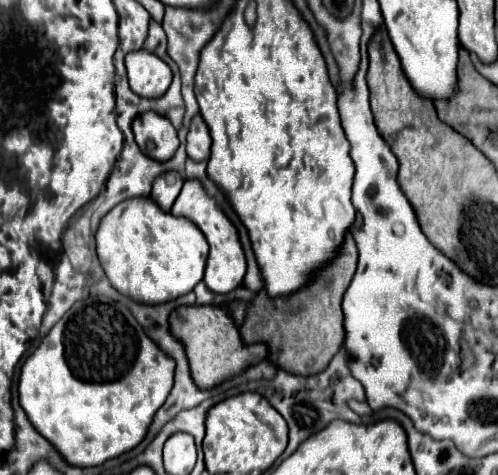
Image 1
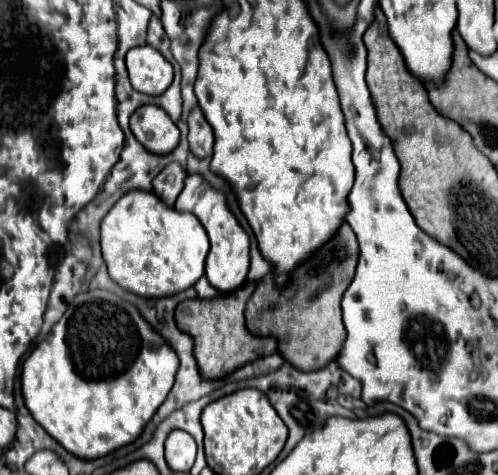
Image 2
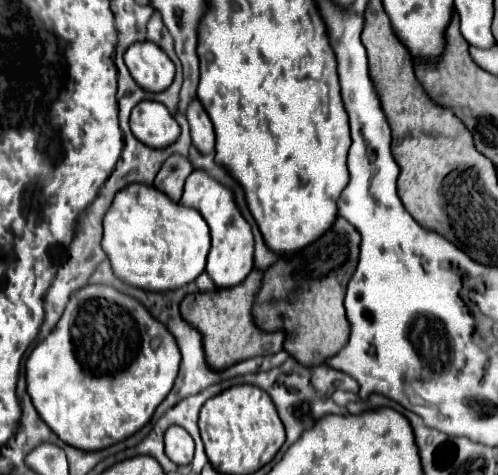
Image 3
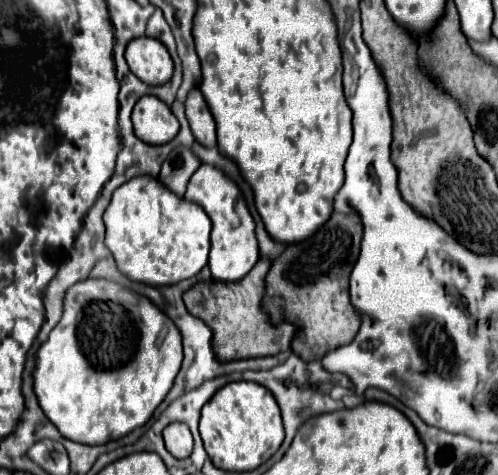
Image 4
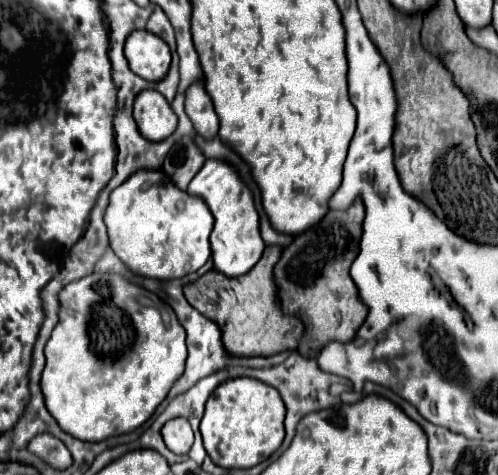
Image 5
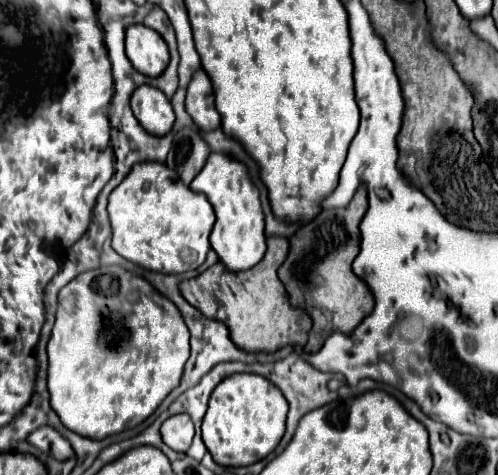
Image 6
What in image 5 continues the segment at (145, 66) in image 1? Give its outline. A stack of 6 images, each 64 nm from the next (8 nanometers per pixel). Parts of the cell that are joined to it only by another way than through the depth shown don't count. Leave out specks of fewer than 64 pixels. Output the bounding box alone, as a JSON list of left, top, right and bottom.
[126,30,170,82]

